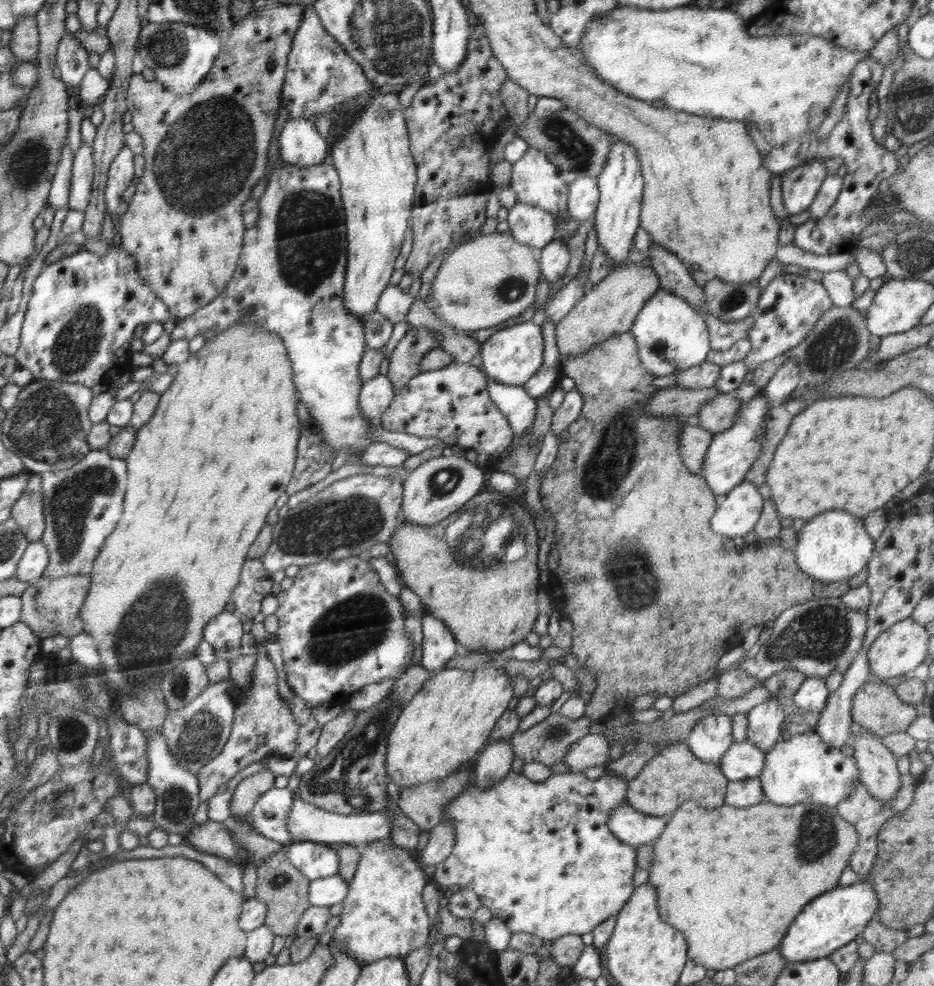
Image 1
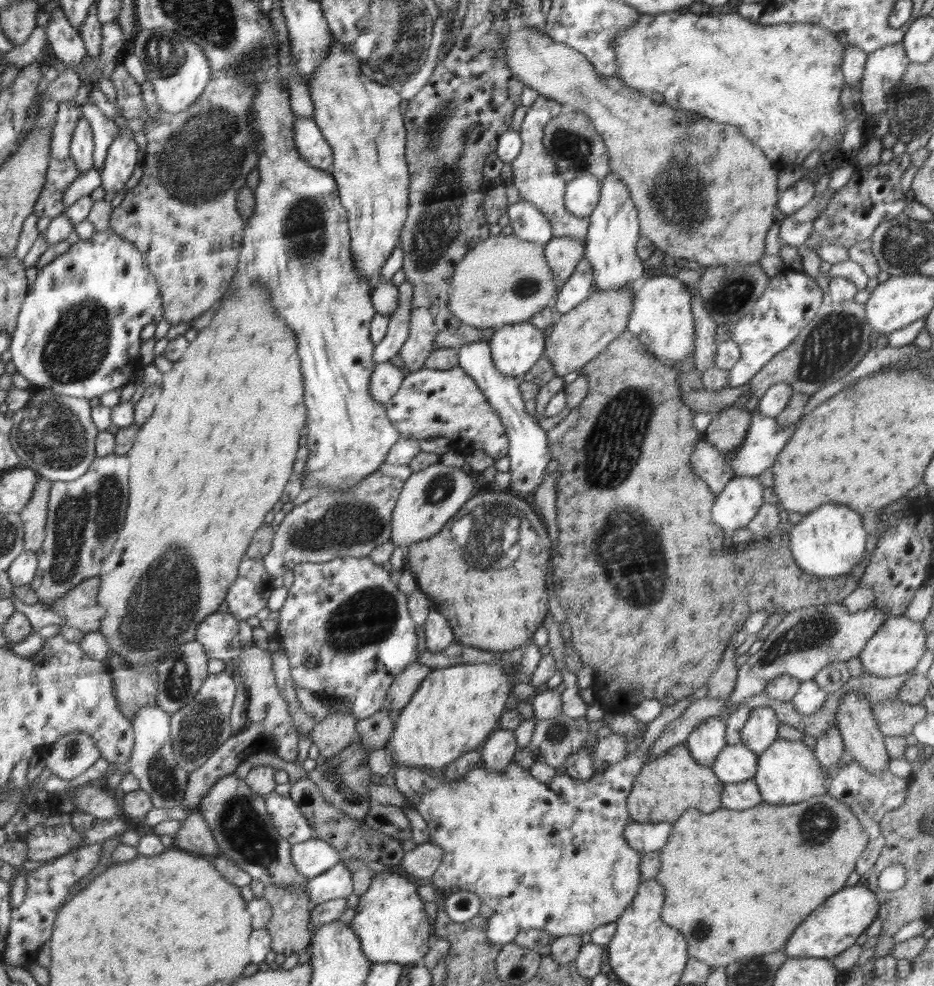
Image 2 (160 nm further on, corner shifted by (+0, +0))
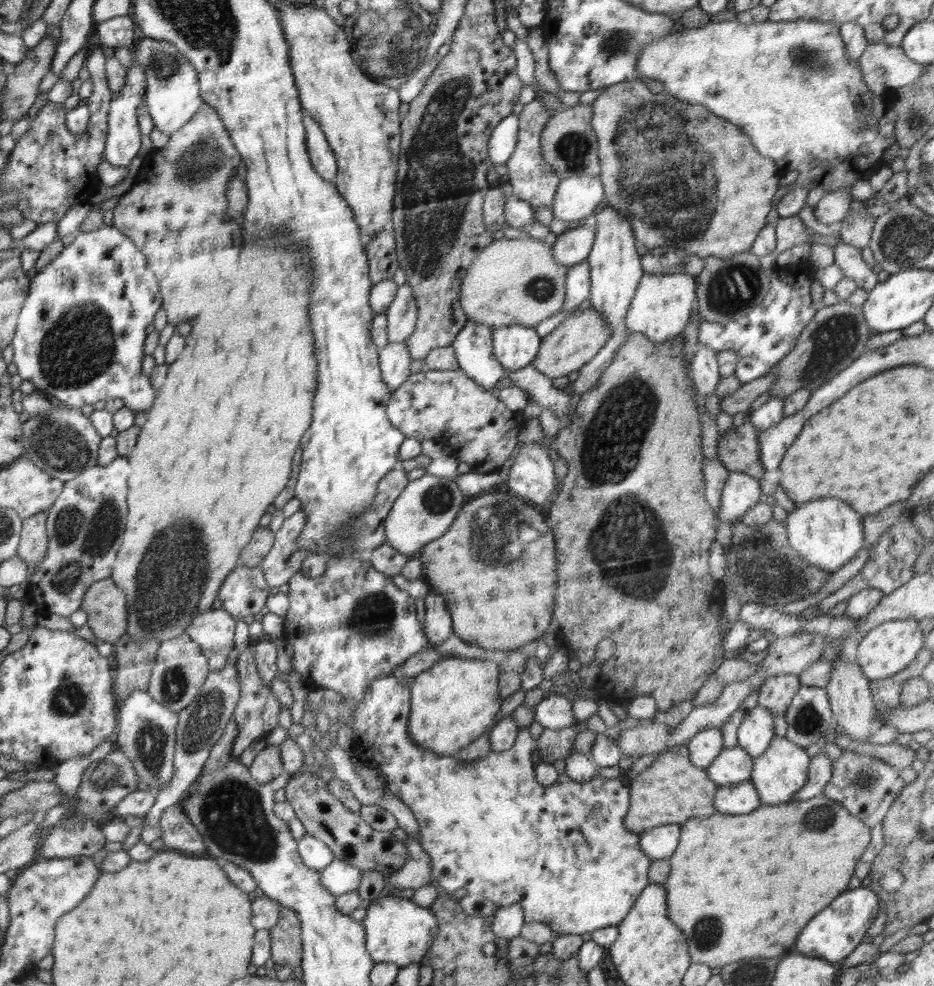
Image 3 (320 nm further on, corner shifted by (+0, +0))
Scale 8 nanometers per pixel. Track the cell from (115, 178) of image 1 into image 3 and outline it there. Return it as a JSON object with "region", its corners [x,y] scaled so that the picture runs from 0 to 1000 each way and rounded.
{"region":[[[146,45],[139,47],[141,66],[136,69],[137,79],[135,79],[135,85],[130,89],[130,92],[125,93],[125,97],[122,97],[118,108],[116,141],[112,143],[111,156],[113,164],[117,164],[121,170],[133,170],[135,172],[137,172],[139,162],[148,156],[148,150],[150,150],[150,144],[152,144],[150,132],[148,132],[146,110],[148,110],[151,101],[155,99],[155,92],[158,91],[156,89],[155,71],[147,64],[143,48],[146,48]]]}

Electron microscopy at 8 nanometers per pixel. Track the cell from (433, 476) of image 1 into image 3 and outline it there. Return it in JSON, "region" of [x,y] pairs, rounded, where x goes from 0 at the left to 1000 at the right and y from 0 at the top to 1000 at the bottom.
{"region":[[[456,480],[448,486],[437,488],[411,528],[414,550],[430,562],[438,565],[445,563],[453,554],[467,548],[482,535],[490,518],[501,509],[502,505],[499,503],[495,489],[489,486]]]}

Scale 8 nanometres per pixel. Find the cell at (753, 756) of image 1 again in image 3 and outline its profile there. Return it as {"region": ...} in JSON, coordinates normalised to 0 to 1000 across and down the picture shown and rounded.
{"region":[[[793,758],[775,759],[756,779],[762,793],[771,798],[801,792],[806,780],[807,769]]]}

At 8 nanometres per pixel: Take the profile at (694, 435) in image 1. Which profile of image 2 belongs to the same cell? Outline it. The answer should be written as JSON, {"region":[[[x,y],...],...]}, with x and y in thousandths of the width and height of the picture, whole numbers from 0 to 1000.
{"region":[[[753,442],[748,443],[740,462],[741,479],[749,484],[769,503],[773,496],[782,489],[784,475],[776,467],[776,462],[764,454]]]}

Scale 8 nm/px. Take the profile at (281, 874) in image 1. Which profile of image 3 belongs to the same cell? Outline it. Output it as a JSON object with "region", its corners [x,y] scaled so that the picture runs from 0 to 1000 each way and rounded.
{"region":[[[300,917],[298,935],[288,943],[290,949],[290,973],[300,980],[322,979],[322,933],[318,925]]]}

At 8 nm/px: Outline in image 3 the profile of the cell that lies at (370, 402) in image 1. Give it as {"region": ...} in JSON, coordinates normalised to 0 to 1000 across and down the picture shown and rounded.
{"region":[[[433,346],[415,348],[411,353],[406,354],[409,385],[418,398],[424,396],[440,380],[441,365]]]}

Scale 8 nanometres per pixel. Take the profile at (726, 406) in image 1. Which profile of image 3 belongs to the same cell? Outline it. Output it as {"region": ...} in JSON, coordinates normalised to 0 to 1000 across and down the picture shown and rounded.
{"region":[[[801,424],[792,433],[783,433],[769,445],[768,462],[782,479],[794,479],[808,486],[815,486],[819,480],[813,463],[812,438]]]}

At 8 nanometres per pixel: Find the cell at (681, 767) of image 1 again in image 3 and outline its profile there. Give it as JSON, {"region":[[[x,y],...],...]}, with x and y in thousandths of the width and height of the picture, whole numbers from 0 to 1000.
{"region":[[[734,756],[719,758],[704,766],[696,777],[677,791],[669,839],[685,848],[693,842],[712,836],[730,837],[744,829],[760,829],[767,825],[763,811],[770,798],[770,795],[759,790],[755,780],[739,773]]]}

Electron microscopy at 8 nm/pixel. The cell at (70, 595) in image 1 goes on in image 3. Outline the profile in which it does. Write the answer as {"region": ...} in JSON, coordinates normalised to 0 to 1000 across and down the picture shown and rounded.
{"region":[[[119,586],[106,588],[95,594],[88,612],[88,619],[94,623],[93,634],[99,638],[104,650],[124,652],[131,644],[135,643],[138,623],[137,606]]]}

